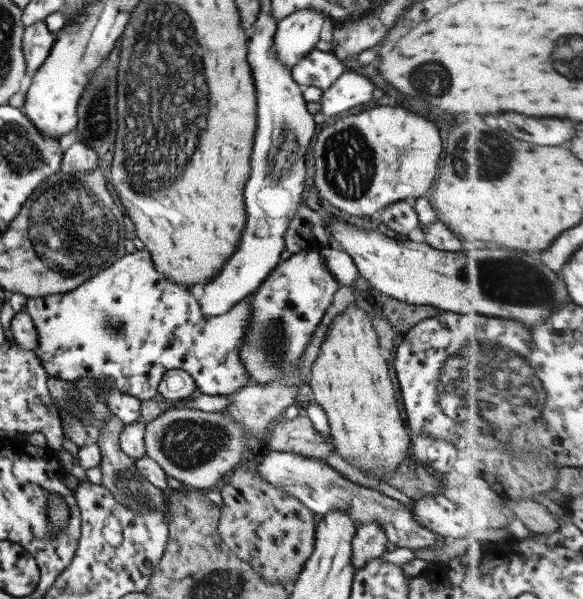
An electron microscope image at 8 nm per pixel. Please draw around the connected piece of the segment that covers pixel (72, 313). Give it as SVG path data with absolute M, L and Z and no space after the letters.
M145 250L125 253L111 267L70 291L26 298L25 312L36 329L34 355L48 377L73 382L86 376L104 376L114 380L116 388L122 393L139 400L150 399L156 394L158 381L168 370L182 370L190 374L199 393L204 395L226 395L251 383L238 357L250 318L250 294L222 315L204 316L198 300L186 287L165 281L153 269L150 254Z

